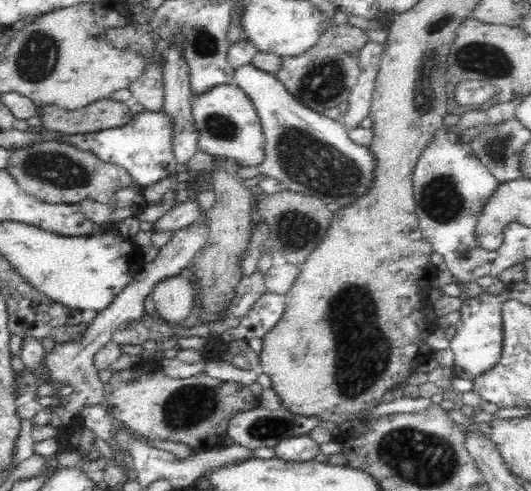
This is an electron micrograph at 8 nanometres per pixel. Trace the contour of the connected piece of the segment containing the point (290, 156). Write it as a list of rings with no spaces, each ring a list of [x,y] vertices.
[[[250,63],[234,71],[234,85],[253,102],[263,129],[265,159],[258,166],[251,167],[251,171],[277,179],[286,189],[321,198],[327,204],[337,203],[341,207],[355,201],[370,188],[375,158],[369,152],[369,147],[351,142],[349,130],[340,119],[329,119],[309,107],[304,107],[289,94],[275,75],[255,69]]]

